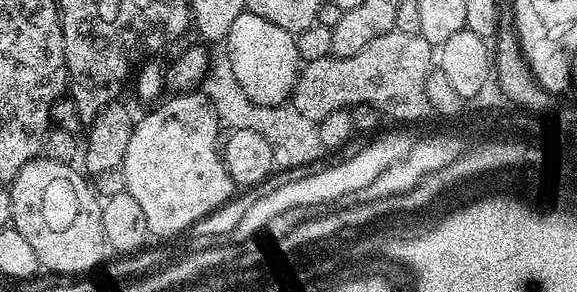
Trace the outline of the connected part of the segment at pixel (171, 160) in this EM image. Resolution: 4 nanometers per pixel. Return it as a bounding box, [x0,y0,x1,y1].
[122,93,229,238]

